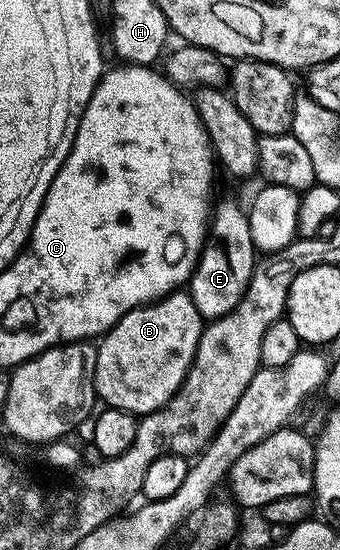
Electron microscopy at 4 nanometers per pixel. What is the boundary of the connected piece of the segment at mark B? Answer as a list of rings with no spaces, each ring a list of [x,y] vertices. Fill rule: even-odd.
[[[182,289],[163,295],[161,299],[144,307],[137,307],[124,313],[124,317],[120,317],[120,321],[116,321],[116,325],[97,340],[98,352],[94,370],[95,396],[103,399],[107,407],[127,411],[135,417],[151,415],[169,399],[173,399],[174,394],[180,389],[192,365],[196,349],[200,345],[203,326],[203,315],[196,309],[190,294]]]

